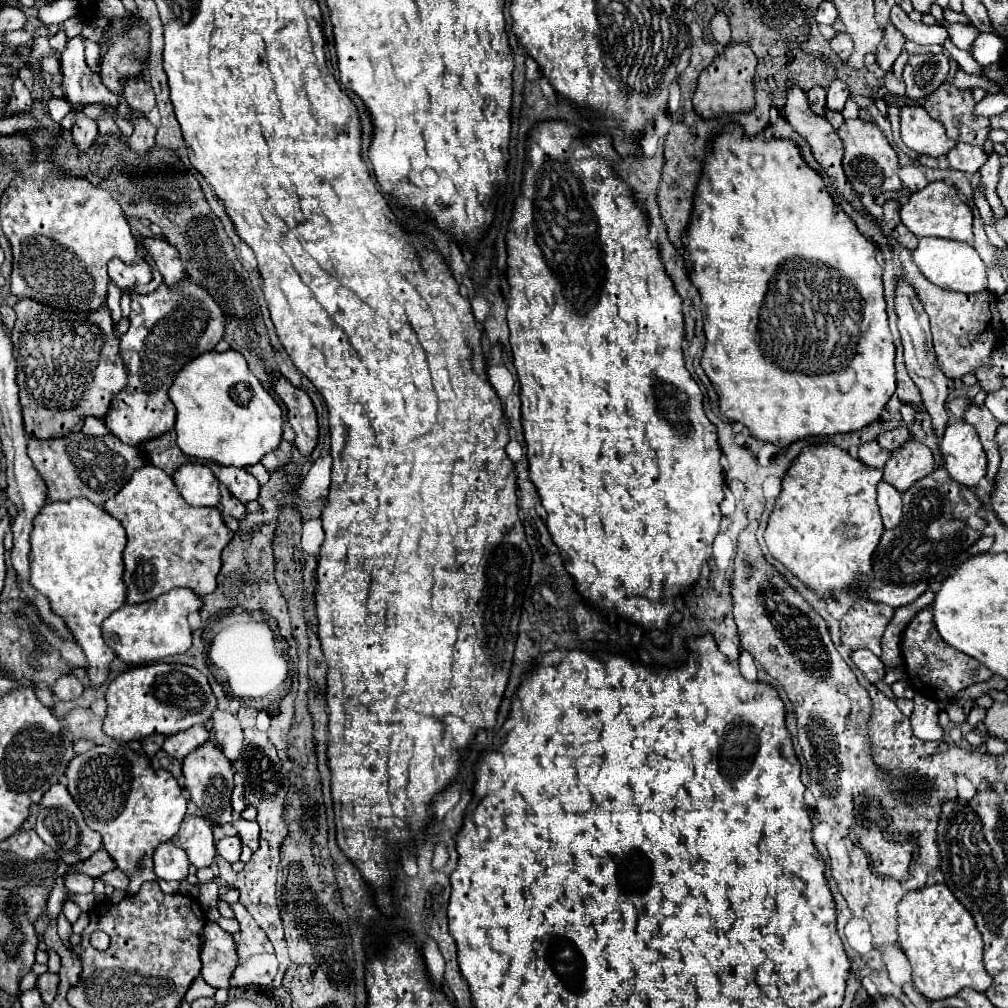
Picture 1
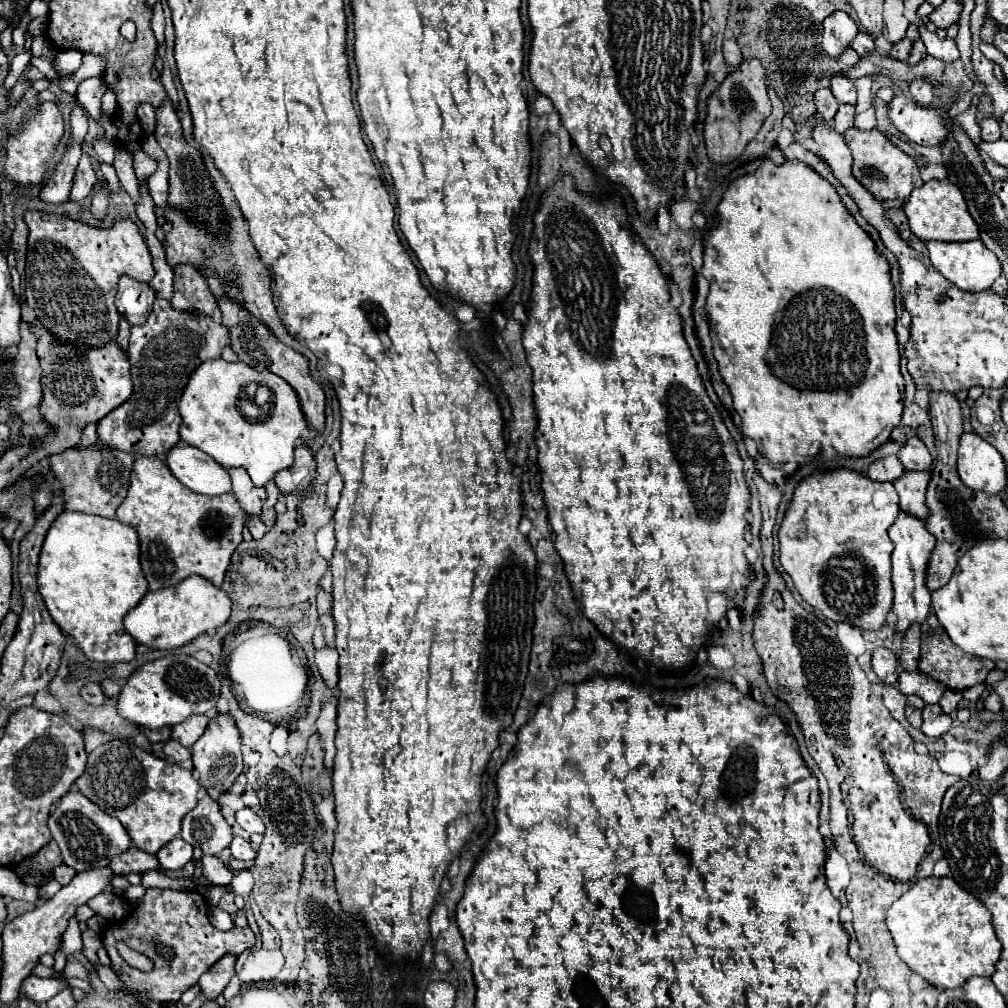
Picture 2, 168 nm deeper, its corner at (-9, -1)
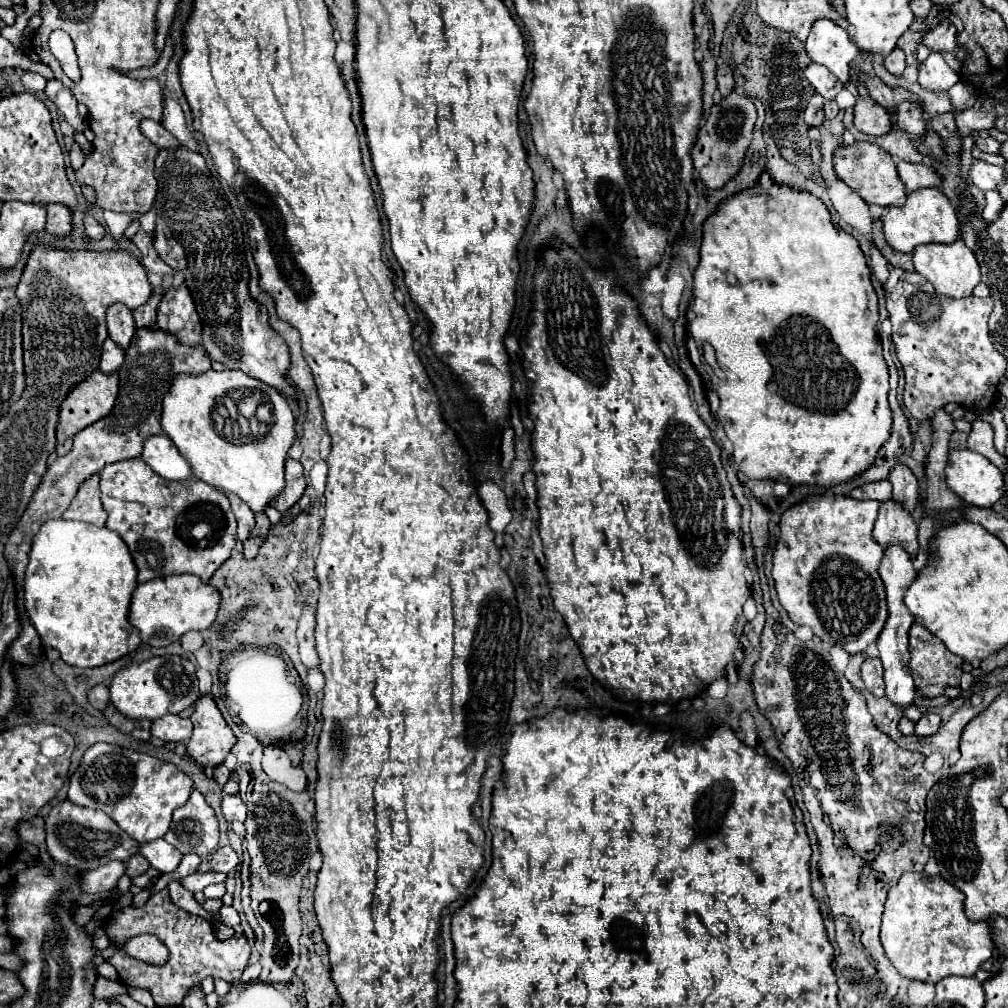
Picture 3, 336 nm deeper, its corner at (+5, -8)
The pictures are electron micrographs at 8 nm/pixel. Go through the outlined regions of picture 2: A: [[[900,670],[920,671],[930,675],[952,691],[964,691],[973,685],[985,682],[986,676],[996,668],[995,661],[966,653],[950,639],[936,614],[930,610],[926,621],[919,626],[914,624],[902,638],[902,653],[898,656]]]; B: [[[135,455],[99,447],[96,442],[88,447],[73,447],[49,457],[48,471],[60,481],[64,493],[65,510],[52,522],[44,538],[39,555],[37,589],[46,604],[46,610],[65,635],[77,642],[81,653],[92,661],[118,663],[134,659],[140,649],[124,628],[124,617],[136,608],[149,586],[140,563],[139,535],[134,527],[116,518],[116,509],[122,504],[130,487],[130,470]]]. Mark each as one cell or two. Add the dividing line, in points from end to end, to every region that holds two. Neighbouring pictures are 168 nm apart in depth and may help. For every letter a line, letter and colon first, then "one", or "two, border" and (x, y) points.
A: two, border (921, 626), (919, 648), (917, 669)
B: two, border (65, 510), (75, 510), (99, 514), (107, 518), (115, 518)

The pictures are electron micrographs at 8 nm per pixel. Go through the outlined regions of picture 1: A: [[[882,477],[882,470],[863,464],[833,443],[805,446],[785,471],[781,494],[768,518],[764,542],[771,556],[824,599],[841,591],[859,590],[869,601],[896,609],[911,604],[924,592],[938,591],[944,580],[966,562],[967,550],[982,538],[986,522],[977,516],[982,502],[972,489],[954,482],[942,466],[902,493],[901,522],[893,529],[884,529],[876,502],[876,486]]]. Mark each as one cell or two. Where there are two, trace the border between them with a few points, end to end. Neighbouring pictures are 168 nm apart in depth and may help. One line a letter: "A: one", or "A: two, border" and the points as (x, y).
A: two, border (883, 528), (869, 563), (870, 575), (864, 576), (857, 582), (859, 589)

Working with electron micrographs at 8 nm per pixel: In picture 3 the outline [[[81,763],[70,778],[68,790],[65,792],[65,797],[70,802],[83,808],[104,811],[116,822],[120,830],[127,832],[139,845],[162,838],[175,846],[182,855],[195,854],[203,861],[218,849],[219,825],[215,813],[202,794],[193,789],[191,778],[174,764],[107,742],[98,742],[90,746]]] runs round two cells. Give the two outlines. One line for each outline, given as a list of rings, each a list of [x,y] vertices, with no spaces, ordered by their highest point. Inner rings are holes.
[[[115,744],[90,746],[81,763],[70,778],[66,799],[83,808],[104,811],[139,845],[164,839],[174,811],[184,806],[193,791],[191,778],[174,764]]]
[[[193,789],[184,806],[172,815],[164,839],[182,855],[195,854],[203,861],[219,847],[219,825],[215,813],[198,790]]]

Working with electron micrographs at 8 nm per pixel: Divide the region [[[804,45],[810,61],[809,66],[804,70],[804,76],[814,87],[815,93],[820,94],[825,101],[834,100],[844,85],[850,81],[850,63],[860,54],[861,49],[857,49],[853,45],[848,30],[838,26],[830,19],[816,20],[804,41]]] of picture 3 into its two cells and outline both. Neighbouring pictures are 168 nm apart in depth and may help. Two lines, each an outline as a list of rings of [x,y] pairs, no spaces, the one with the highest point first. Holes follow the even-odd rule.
[[[830,19],[816,20],[804,45],[811,63],[826,67],[843,86],[850,81],[850,63],[861,49],[853,45],[848,30]]]
[[[810,62],[804,70],[804,76],[809,84],[814,87],[815,93],[820,94],[825,101],[834,100],[844,87],[837,77],[833,77],[832,73],[821,64]]]

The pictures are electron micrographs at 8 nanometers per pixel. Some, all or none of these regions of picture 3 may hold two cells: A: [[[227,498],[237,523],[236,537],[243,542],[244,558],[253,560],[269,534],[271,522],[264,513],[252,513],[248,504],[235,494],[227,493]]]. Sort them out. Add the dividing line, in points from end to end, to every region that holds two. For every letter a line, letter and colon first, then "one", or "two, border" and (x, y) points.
A: two, border (255, 513), (254, 525), (243, 543)

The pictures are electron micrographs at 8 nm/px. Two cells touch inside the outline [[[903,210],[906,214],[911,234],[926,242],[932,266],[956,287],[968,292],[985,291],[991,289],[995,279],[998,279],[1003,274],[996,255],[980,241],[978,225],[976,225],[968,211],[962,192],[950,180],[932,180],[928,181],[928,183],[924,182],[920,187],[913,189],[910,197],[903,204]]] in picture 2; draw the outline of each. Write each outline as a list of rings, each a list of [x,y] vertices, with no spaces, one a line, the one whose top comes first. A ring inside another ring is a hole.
[[[948,179],[924,182],[920,187],[913,189],[903,204],[903,210],[911,234],[919,237],[921,241],[962,242],[979,238],[978,225],[968,211],[962,192]]]
[[[980,238],[962,242],[928,241],[928,256],[940,274],[946,277],[950,283],[968,292],[981,292],[991,289],[995,279],[1002,275],[1002,268],[996,255],[983,245]]]

